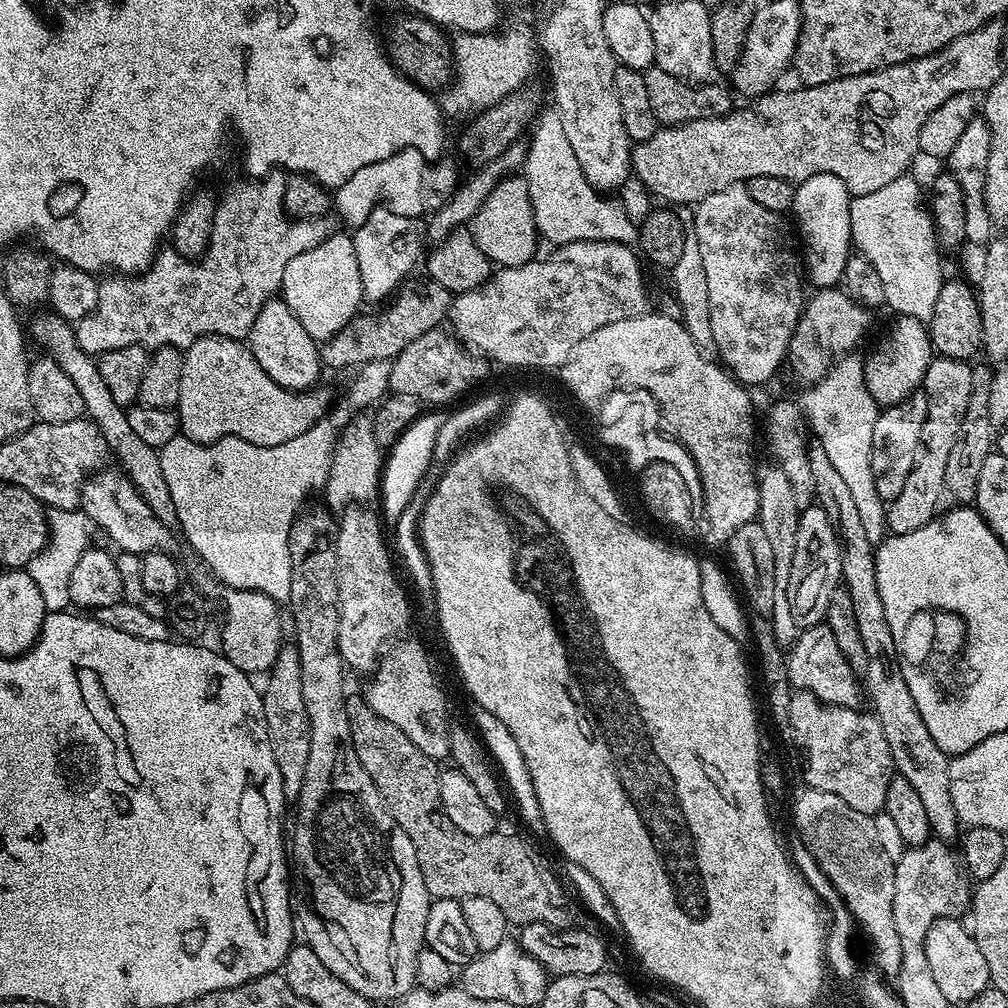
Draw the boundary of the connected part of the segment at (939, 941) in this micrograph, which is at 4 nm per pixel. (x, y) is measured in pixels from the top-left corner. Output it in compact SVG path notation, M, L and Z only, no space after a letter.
M944 916L930 926L926 934L926 963L930 966L930 974L934 974L934 982L938 982L938 990L954 1006L967 1005L969 1000L984 992L990 986L990 970L986 966L986 958L982 958L982 950L978 950L978 942L967 927L960 925L959 919Z

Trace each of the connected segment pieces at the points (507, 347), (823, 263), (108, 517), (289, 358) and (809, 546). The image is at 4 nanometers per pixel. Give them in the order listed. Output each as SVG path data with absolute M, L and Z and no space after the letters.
M574 241L559 245L553 252L556 253L544 261L533 258L517 268L497 267L477 290L459 293L447 314L450 324L452 320L455 339L488 362L493 360L508 368L556 370L566 359L564 344L574 346L582 338L594 334L594 330L610 326L610 322L622 322L649 311L648 288L640 269L642 260L629 245L614 241Z
M818 174L814 178L806 178L796 184L792 212L800 223L804 244L808 247L806 280L811 287L813 284L813 289L835 288L844 279L844 271L854 248L850 226L851 205L848 187L830 174Z
M100 470L95 474L89 475L84 482L84 488L80 492L79 507L82 509L85 517L89 521L92 520L113 540L115 546L121 552L134 552L143 554L146 552L167 552L173 551L176 540L172 537L173 529L167 524L163 524L161 520L154 514L154 510L150 510L150 506L146 506L146 502L138 494L138 490L128 481L128 477L119 471L108 472L109 470Z
M273 298L262 306L258 318L254 318L252 329L248 331L246 343L252 349L258 366L278 386L282 386L291 392L303 392L311 389L312 384L322 373L320 362L320 349L317 341L306 328L298 322L298 318L290 310L290 306L283 298Z
M808 506L798 518L798 534L794 542L794 558L790 566L790 614L794 614L797 629L803 630L815 624L825 623L834 590L841 587L842 558L840 539L836 537L836 527L830 522L826 510L818 506Z

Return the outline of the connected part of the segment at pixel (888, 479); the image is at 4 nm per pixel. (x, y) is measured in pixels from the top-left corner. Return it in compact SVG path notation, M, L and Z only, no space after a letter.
M920 390L879 413L874 427L872 462L874 487L884 502L890 502L902 494L902 486L906 486L906 478L910 478L922 452L925 422L926 398Z

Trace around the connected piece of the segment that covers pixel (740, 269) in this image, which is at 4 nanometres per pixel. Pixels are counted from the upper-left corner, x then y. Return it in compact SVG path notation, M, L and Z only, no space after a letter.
M743 183L731 184L726 190L718 190L714 194L710 194L706 199L701 200L695 205L694 212L696 217L693 218L692 224L696 227L694 241L698 244L698 250L701 251L702 268L706 274L707 297L709 299L710 327L711 333L714 334L714 342L716 343L716 356L719 363L723 365L727 371L731 372L735 380L740 381L745 386L753 386L752 384L764 384L776 371L779 370L780 364L785 363L788 355L788 347L792 341L792 335L796 332L796 327L800 321L800 315L804 312L806 303L806 295L804 296L804 288L806 289L806 280L802 275L802 264L796 261L796 252L792 249L792 244L788 241L788 232L784 229L781 213L766 210L764 206L758 206L758 202L754 202L754 198L750 198L747 187Z

